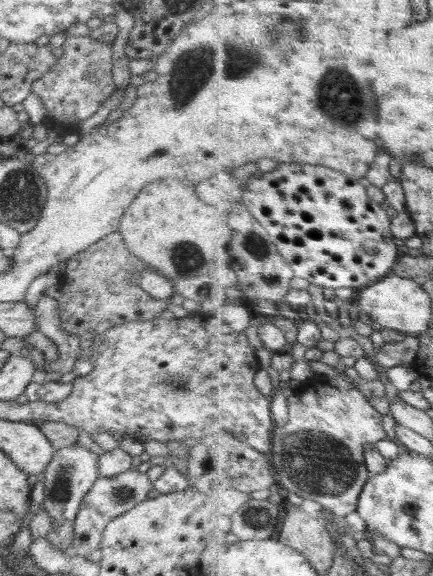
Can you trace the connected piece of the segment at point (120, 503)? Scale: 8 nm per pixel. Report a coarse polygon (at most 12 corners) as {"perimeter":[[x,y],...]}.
{"perimeter":[[128,469],[98,477],[82,506],[114,520],[147,500],[153,482]]}

